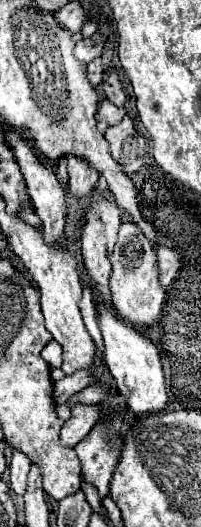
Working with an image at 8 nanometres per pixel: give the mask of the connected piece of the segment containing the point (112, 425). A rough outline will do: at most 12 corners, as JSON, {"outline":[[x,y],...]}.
{"outline":[[121,419],[97,423],[75,445],[81,477],[102,500],[121,451]]}

